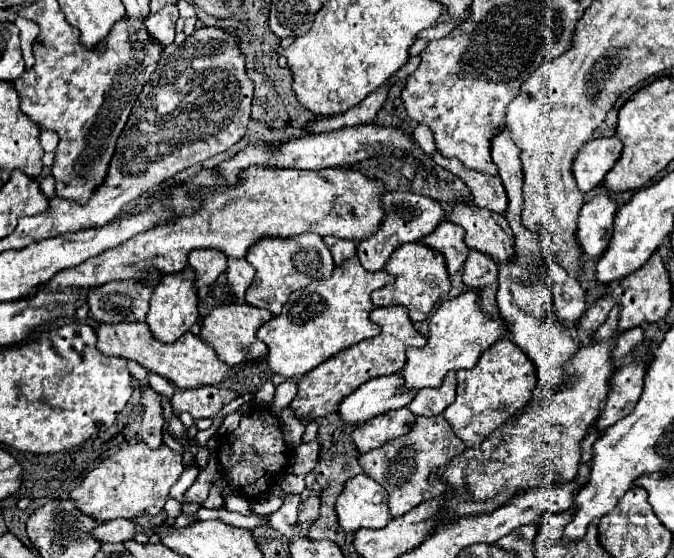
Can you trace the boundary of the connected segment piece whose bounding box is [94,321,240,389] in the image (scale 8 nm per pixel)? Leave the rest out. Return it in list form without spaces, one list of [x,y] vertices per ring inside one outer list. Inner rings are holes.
[[[120,321],[120,323],[96,323],[96,335],[98,335],[98,351],[104,355],[114,355],[114,357],[124,357],[140,363],[144,369],[158,373],[172,381],[180,389],[192,389],[200,385],[214,385],[222,381],[224,377],[232,375],[240,367],[228,367],[218,359],[218,355],[212,351],[208,343],[204,343],[198,335],[184,333],[176,343],[164,345],[156,341],[148,329],[146,323],[142,321]]]

